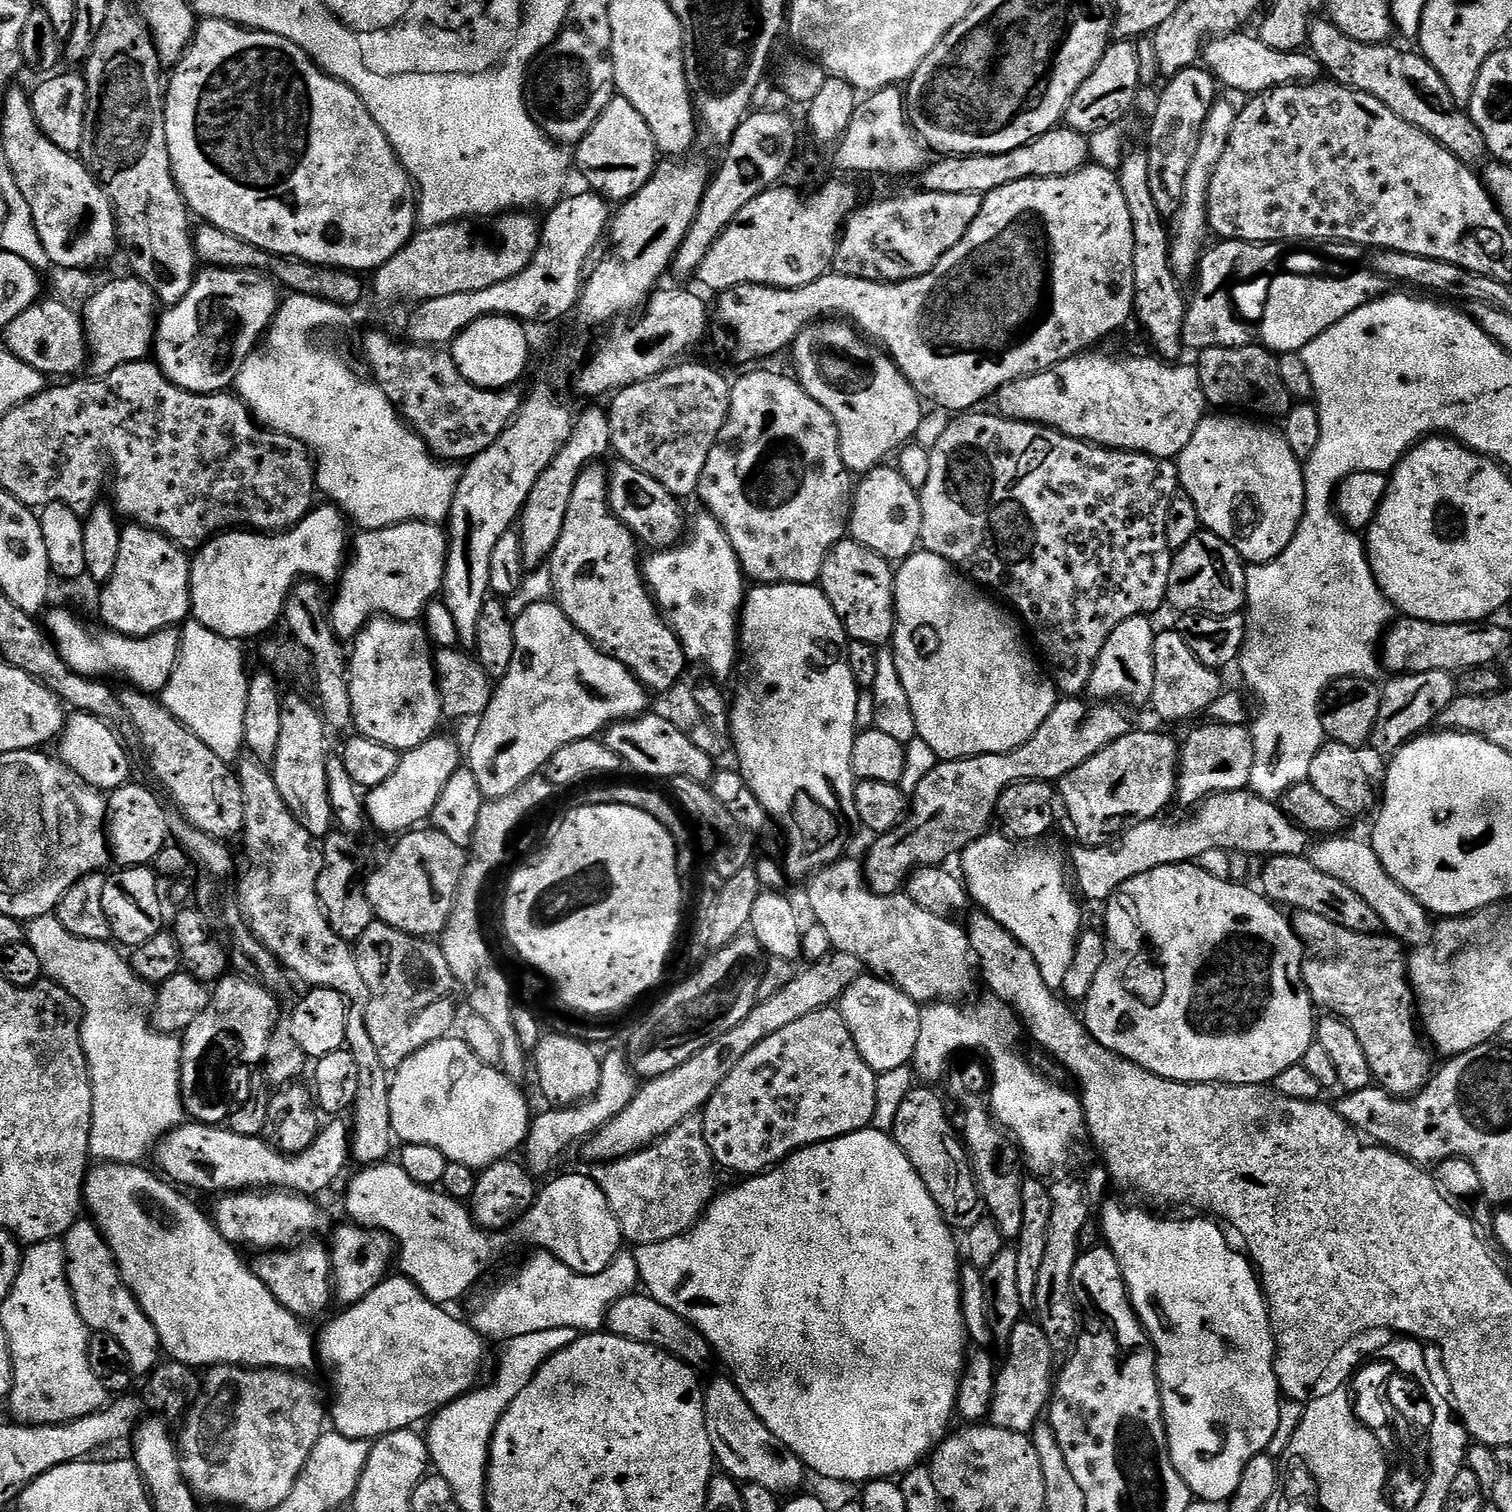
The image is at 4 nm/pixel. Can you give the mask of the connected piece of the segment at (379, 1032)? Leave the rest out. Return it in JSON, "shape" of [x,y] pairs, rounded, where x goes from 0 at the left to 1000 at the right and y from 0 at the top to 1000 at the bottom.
{"shape":[[[247,610],[242,618],[239,618],[239,620],[235,622],[234,626],[237,642],[243,655],[243,662],[241,666],[242,682],[253,705],[261,708],[266,705],[266,702],[269,702],[271,697],[279,694],[279,692],[284,692],[300,682],[299,677],[302,675],[302,667],[299,665],[300,649],[298,639],[295,639],[295,634],[288,621],[272,619],[266,615]]]}

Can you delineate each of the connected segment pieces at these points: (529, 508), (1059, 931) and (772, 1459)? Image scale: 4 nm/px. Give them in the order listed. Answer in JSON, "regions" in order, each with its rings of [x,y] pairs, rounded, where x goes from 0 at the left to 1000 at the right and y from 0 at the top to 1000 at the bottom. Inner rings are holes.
{"regions":[[[[389,270],[384,275],[383,273],[380,276],[377,290],[374,290],[372,298],[366,300],[366,306],[364,306],[364,308],[361,308],[361,311],[356,313],[356,319],[353,319],[353,324],[351,324],[347,336],[344,338],[343,351],[347,376],[354,377],[360,375],[366,361],[369,361],[374,337],[377,337],[377,327],[380,327],[380,319],[382,319],[386,310],[399,303],[397,302],[403,301],[404,295],[403,279],[400,271]],[[386,291],[389,291],[389,296],[386,294]]],[[[653,550],[642,558],[635,565],[636,581],[644,597],[657,607],[674,624],[681,628],[689,647],[700,655],[710,634],[716,616],[716,603],[705,586],[705,570],[701,565],[683,560],[674,564],[663,551]]],[[[482,911],[475,911],[466,917],[466,935],[472,964],[481,976],[489,981],[506,983],[514,988],[529,985],[533,977],[532,968],[509,948]]]]}

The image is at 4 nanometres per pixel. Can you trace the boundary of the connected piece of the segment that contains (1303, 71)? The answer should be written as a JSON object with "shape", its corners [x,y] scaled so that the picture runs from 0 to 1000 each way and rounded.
{"shape":[[[825,21],[815,21],[813,24],[805,24],[796,30],[795,42],[808,56],[825,62],[838,62],[842,58],[850,58],[852,56],[867,56],[872,54],[874,46],[872,40],[864,34],[846,34],[840,33],[833,23],[825,24]]]}

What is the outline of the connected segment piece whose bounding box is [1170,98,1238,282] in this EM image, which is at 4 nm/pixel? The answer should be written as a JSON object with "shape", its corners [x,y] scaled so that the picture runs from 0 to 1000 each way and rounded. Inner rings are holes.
{"shape":[[[810,65],[805,65],[795,83],[792,99],[787,106],[786,112],[784,112],[784,126],[782,131],[782,136],[778,139],[776,144],[778,151],[776,148],[776,153],[774,156],[775,159],[775,178],[778,185],[781,187],[788,186],[790,183],[791,178],[794,176],[794,170],[796,169],[798,162],[800,161],[799,126],[800,126],[800,118],[803,115],[806,104],[808,104],[808,101],[811,99],[813,86],[816,86],[818,73],[818,69],[812,69]]]}

